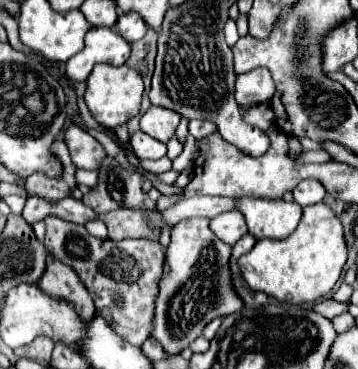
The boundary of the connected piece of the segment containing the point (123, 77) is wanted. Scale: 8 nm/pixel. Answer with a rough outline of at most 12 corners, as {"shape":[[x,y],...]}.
{"shape":[[98,63],[84,99],[108,129],[138,115],[144,81],[128,65]]}

